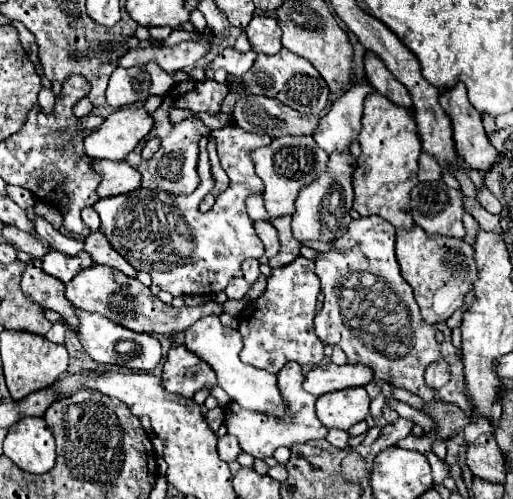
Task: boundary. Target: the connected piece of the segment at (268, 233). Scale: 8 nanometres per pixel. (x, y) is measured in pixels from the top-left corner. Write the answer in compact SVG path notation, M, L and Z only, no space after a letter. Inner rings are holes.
M266 220L254 222L254 228L256 228L256 234L262 238L262 242L264 242L264 246L266 246L266 256L272 258L272 256L278 252L278 248L280 248L276 228L274 228L270 222L266 222Z

